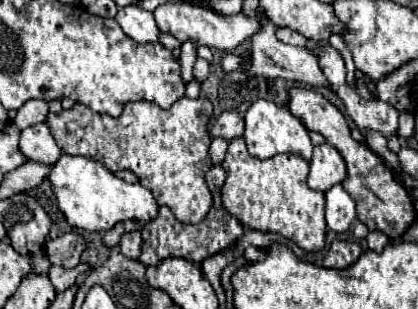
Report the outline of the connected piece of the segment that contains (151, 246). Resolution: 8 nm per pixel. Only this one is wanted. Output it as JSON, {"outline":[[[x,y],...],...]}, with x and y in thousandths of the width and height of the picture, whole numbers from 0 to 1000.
{"outline":[[[507,537],[498,557],[493,557],[493,595],[498,608],[507,615],[507,641],[512,641],[512,660],[502,673],[502,686],[493,693],[493,706],[474,725],[440,725],[440,718],[426,718],[421,706],[411,706],[411,686],[402,667],[383,667],[383,686],[378,686],[378,706],[364,712],[364,725],[349,725],[340,738],[340,822],[335,822],[335,848],[349,854],[349,861],[373,861],[383,854],[388,841],[407,835],[407,828],[431,828],[431,835],[445,835],[464,854],[478,854],[488,848],[493,835],[522,822],[522,816],[536,816],[545,803],[555,803],[584,757],[584,738],[579,725],[550,699],[531,654],[526,654],[526,608],[541,583],[541,557],[531,537]]]}

